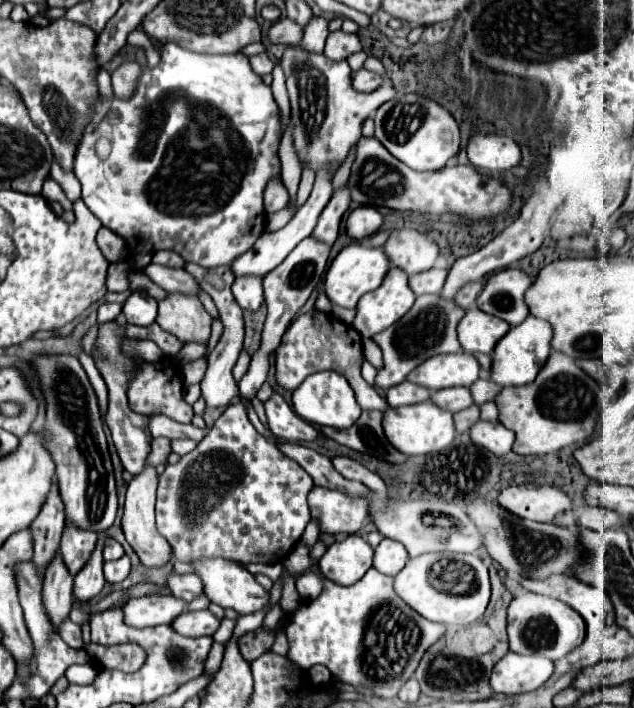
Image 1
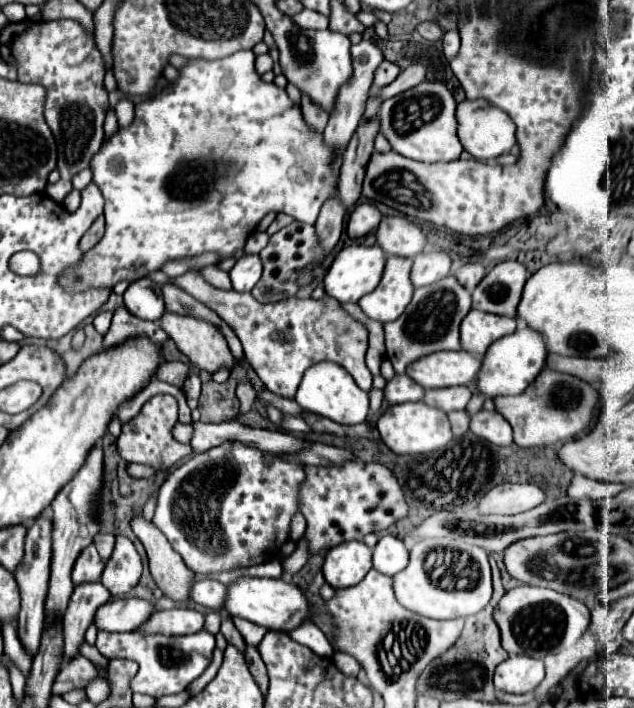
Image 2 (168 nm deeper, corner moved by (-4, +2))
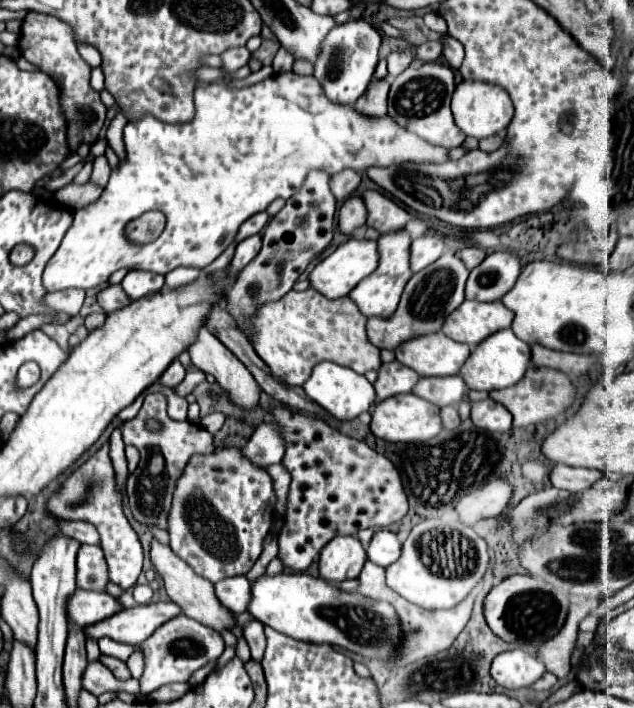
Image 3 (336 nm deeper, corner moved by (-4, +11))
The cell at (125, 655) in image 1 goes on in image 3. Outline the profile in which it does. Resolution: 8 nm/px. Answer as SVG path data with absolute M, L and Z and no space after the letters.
M133 653L133 655L127 659L127 667L129 667L133 679L139 679L141 673L143 673L143 655L141 655L141 653Z

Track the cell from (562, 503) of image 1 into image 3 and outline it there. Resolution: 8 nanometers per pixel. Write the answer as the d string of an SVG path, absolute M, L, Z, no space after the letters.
M507 479L491 481L479 487L477 491L471 491L465 497L461 497L461 501L457 503L459 519L465 525L473 525L481 519L497 517L507 509L511 497L513 497L513 485Z

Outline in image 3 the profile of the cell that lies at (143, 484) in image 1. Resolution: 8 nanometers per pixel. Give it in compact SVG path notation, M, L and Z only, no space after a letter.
M157 539L151 541L151 563L155 567L155 571L163 577L165 581L165 589L167 589L167 595L173 603L181 605L183 613L195 621L201 621L203 625L215 629L215 631L221 631L221 629L231 629L235 625L233 621L233 615L217 601L215 593L213 593L213 583L207 581L205 577L197 575L183 559L179 559L169 545L163 545L159 543Z

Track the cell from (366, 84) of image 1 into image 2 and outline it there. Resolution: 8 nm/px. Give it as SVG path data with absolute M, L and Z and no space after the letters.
M383 60L381 66L375 72L375 80L373 80L373 88L383 88L387 84L391 84L397 76L399 76L401 68L389 60Z

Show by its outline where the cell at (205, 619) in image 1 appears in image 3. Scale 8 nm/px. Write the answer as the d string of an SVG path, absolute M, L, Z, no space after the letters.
M173 601L137 605L133 609L123 609L123 613L117 613L117 617L109 617L109 621L101 621L101 625L85 629L85 635L93 639L111 637L121 643L139 645L141 641L151 637L157 627L181 613L181 607Z

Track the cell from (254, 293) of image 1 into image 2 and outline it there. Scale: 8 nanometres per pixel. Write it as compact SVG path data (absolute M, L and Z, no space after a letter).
M245 254L229 272L233 290L249 292L261 278L261 258L257 254Z

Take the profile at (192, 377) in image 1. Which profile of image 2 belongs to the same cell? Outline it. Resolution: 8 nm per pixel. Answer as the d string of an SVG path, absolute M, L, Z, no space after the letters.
M191 374L185 384L183 384L183 392L187 398L199 398L199 392L201 392L201 380L197 374Z

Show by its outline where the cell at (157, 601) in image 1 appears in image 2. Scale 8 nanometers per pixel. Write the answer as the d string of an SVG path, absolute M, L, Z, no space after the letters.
M117 598L97 608L93 624L105 632L133 632L155 612L153 604L139 598Z

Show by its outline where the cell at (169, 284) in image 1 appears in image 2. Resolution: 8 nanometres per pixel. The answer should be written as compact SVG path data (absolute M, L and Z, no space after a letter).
M187 272L173 282L199 302L215 310L235 330L237 338L243 344L247 362L273 394L293 398L305 370L321 360L331 360L343 366L361 390L371 390L373 376L365 366L367 328L349 312L345 312L343 306L331 296L323 296L321 300L289 298L275 304L259 304L251 294L213 288L203 280L201 274L195 272Z

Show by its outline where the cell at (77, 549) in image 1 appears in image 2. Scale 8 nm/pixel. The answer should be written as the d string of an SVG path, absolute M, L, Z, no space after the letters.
M87 546L77 562L75 562L75 568L73 568L73 584L79 586L79 584L85 584L85 582L97 582L101 580L101 572L105 568L105 562L99 558L95 546Z

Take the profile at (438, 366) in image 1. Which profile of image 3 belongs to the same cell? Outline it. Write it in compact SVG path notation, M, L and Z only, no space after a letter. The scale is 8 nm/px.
M433 333L405 341L405 345L395 351L395 355L397 361L421 377L459 375L463 363L471 355L471 347L465 343L453 343L443 333Z

